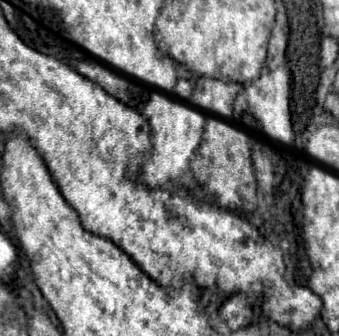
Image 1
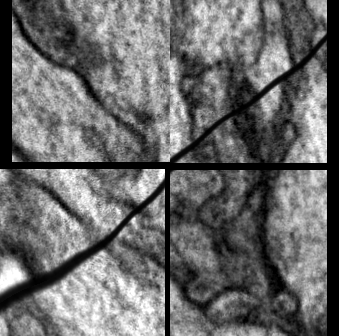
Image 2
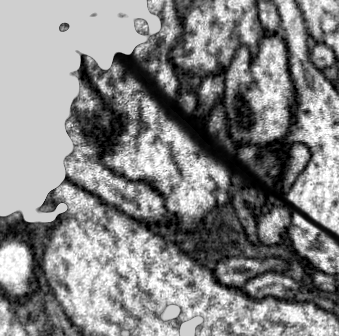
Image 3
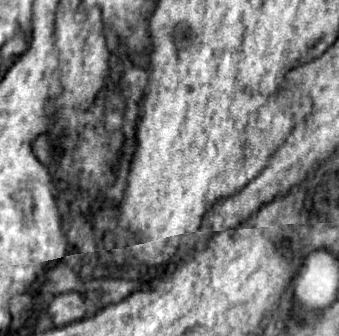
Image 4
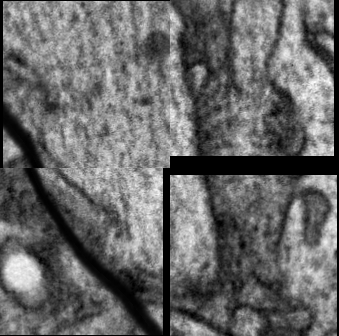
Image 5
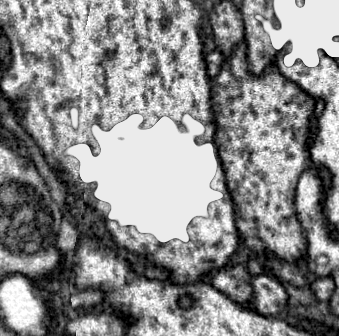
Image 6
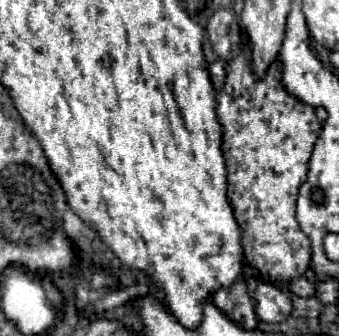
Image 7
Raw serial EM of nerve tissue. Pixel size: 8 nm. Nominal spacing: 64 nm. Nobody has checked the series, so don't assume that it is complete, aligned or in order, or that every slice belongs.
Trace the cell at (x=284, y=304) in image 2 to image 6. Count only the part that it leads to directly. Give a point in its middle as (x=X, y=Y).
(x=323, y=288)

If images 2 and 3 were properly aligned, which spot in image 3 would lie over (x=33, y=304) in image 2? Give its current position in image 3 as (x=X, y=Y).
(x=55, y=314)

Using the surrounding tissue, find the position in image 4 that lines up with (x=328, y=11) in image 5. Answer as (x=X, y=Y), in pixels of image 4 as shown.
(x=10, y=20)

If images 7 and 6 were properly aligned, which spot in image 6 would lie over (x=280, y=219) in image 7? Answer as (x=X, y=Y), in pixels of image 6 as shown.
(x=281, y=207)

